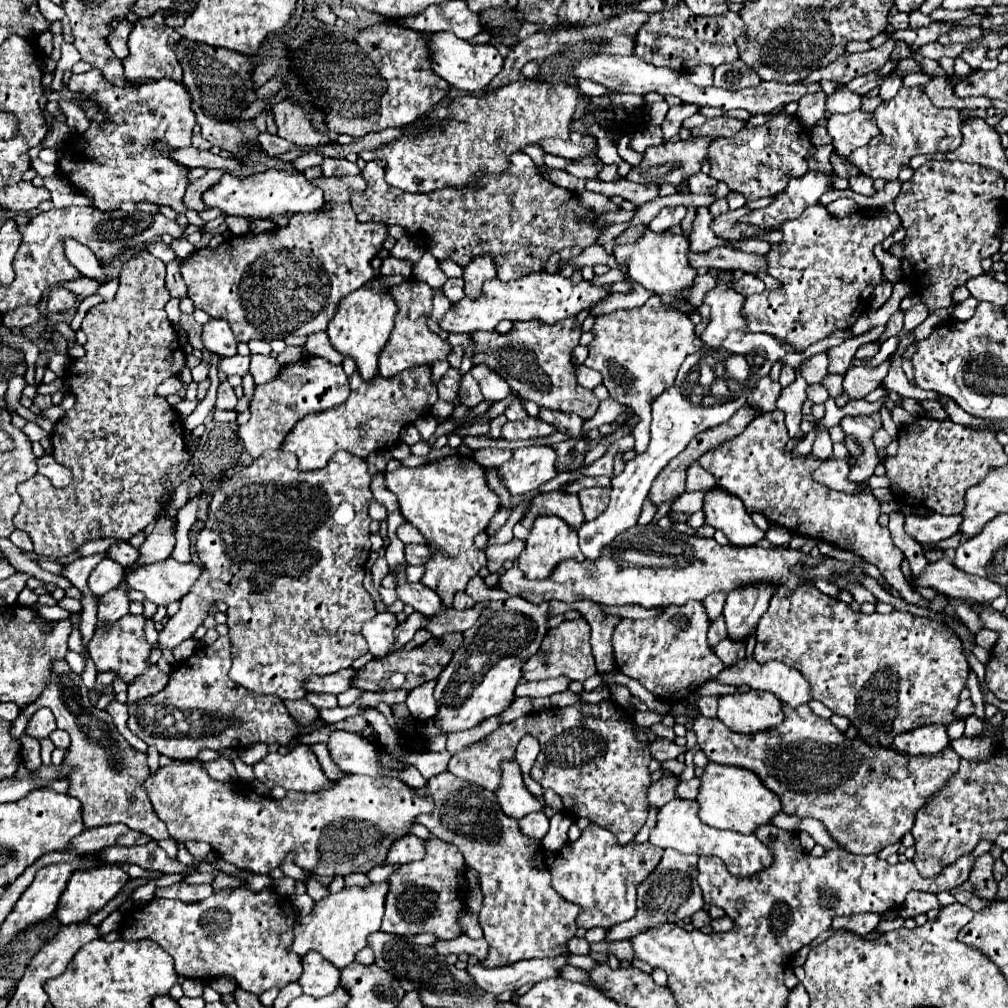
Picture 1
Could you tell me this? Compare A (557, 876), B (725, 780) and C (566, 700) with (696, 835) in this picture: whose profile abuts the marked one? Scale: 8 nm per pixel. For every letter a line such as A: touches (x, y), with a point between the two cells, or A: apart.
A: touches (655, 845)
B: touches (717, 827)
C: apart

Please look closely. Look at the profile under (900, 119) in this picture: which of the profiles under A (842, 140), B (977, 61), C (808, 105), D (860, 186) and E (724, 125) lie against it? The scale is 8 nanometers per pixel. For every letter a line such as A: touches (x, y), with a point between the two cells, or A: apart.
A: touches (876, 124)
B: apart
C: apart
D: touches (867, 174)
E: apart

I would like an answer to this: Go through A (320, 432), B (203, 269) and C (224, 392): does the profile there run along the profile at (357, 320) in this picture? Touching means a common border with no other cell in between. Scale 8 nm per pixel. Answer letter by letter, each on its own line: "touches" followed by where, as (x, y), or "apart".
A: touches (364, 378)
B: touches (340, 300)
C: apart

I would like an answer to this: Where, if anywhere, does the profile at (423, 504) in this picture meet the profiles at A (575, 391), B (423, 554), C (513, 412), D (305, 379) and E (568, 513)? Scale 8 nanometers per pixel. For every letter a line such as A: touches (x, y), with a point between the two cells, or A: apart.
A: apart
B: touches (431, 554)
C: apart
D: apart
E: apart

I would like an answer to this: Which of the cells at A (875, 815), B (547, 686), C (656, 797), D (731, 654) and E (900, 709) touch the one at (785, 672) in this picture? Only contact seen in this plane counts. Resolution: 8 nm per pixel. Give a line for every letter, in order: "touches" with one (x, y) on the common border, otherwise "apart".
A: touches (791, 705)
B: apart
C: apart
D: touches (736, 662)
E: touches (790, 667)

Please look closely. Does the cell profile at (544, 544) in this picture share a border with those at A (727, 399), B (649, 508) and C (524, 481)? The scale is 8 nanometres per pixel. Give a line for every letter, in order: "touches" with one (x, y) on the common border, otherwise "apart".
A: touches (579, 545)
B: apart
C: apart

